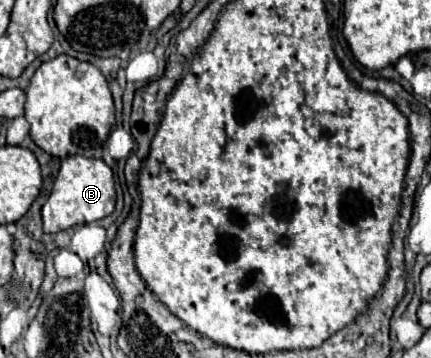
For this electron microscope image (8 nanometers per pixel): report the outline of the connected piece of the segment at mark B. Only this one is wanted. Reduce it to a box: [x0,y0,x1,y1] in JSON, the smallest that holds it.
[42,156,116,234]

